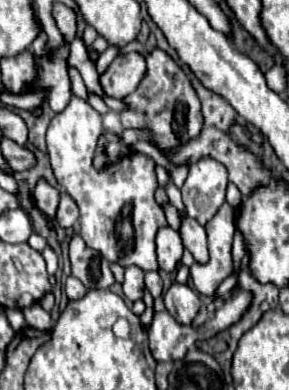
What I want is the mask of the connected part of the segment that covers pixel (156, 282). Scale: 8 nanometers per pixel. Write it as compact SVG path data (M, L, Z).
M146 272L146 288L154 298L162 296L162 278L158 272Z

